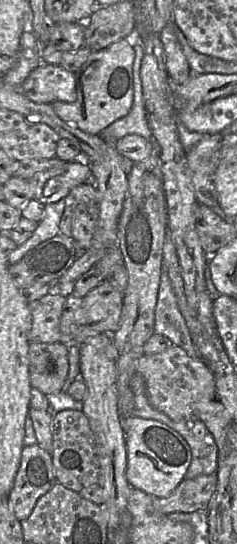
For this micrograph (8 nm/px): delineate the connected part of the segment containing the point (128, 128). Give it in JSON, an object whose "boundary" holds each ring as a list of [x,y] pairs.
{"boundary":[[[141,44],[133,46],[135,58],[133,63],[133,103],[128,114],[106,127],[100,137],[106,142],[115,142],[116,140],[129,135],[136,134],[147,140],[151,139],[151,131],[146,119],[143,105],[143,89],[140,74],[141,61],[143,57],[143,48]]]}

